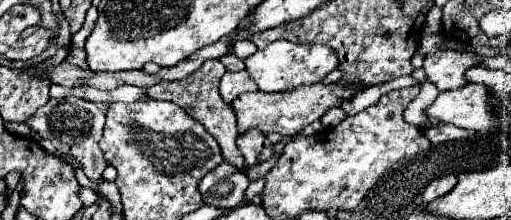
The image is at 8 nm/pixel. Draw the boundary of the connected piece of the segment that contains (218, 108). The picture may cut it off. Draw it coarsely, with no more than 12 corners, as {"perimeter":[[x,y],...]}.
{"perimeter":[[206,61],[182,81],[146,89],[172,101],[216,137],[224,161],[246,171],[236,115],[220,99],[226,73]]}

